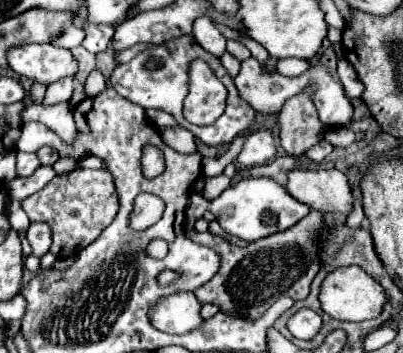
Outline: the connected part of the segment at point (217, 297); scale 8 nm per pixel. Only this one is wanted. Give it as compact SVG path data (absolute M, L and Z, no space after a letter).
M311 211L303 221L295 223L291 229L275 233L271 237L259 239L255 243L249 243L247 247L235 247L227 239L207 233L189 231L187 237L191 241L201 243L209 249L215 249L221 257L221 267L217 275L207 281L207 285L201 285L195 289L195 295L201 303L215 303L221 307L221 311L229 315L239 317L259 317L273 301L283 295L291 299L305 299L309 295L309 285L319 271L319 259L317 259L317 245L315 245L315 233L323 229L323 213Z

